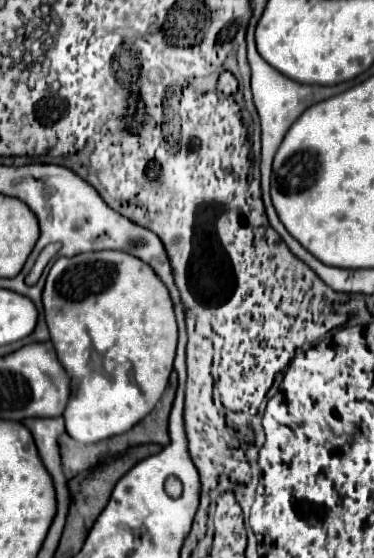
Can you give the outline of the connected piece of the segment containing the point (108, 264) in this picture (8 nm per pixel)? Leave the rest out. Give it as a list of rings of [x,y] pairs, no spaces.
[[[115,249],[91,251],[91,253],[83,253],[83,255],[75,255],[75,257],[59,257],[47,275],[47,283],[43,289],[43,307],[45,307],[45,317],[47,317],[51,341],[57,349],[57,355],[59,355],[65,371],[71,377],[71,397],[69,397],[67,409],[63,413],[67,433],[81,443],[97,443],[97,441],[103,441],[113,435],[121,435],[121,433],[129,431],[145,415],[149,415],[149,411],[157,405],[157,401],[161,399],[161,395],[169,383],[169,375],[173,371],[173,361],[175,361],[175,351],[177,351],[177,337],[179,337],[169,289],[153,273],[151,265],[147,265],[145,261],[139,261],[139,257],[131,257],[131,253],[123,253],[123,251],[115,251]]]

